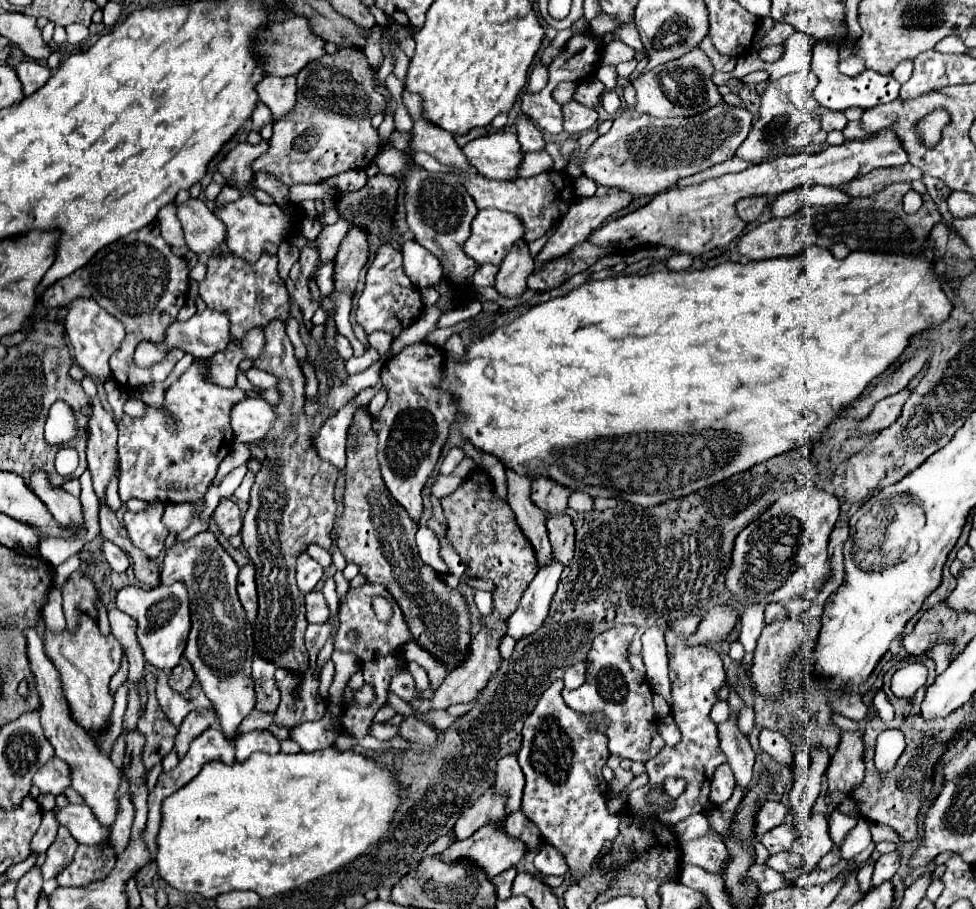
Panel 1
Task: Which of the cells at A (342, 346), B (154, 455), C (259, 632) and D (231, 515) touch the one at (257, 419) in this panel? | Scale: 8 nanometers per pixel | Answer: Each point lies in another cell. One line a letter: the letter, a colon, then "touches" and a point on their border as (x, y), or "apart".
A: apart
B: touches (229, 417)
C: touches (272, 424)
D: apart

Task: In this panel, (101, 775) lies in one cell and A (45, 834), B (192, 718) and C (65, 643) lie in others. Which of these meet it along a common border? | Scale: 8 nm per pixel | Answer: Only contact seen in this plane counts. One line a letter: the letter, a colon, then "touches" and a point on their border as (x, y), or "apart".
A: apart
B: apart
C: touches (63, 695)

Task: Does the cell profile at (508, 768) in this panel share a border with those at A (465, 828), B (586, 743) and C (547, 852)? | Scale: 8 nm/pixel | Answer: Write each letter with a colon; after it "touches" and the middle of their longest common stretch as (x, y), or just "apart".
A: touches (504, 805)
B: touches (524, 780)
C: apart

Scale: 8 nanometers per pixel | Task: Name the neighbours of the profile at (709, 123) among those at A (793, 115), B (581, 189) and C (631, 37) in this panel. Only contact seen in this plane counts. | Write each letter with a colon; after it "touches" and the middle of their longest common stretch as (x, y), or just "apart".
A: touches (745, 137)
B: touches (590, 179)
C: apart

